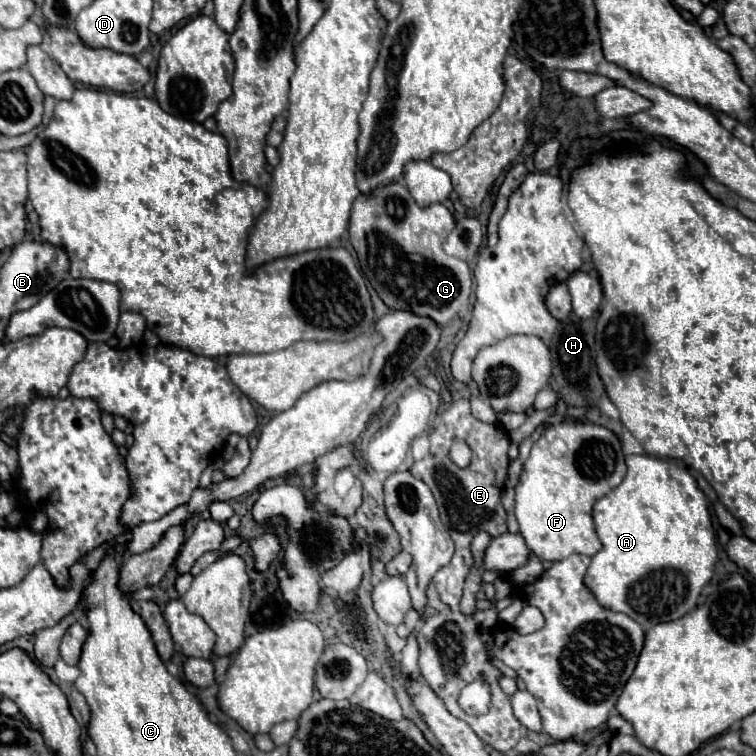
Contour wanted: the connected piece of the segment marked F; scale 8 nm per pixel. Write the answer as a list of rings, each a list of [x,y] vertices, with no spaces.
[[[563,421],[547,427],[545,433],[533,443],[531,455],[523,463],[519,485],[515,487],[515,517],[527,547],[541,561],[561,561],[573,553],[595,555],[601,549],[601,541],[597,539],[593,527],[593,503],[617,487],[623,481],[625,471],[627,467],[621,441],[607,427],[583,421]]]

